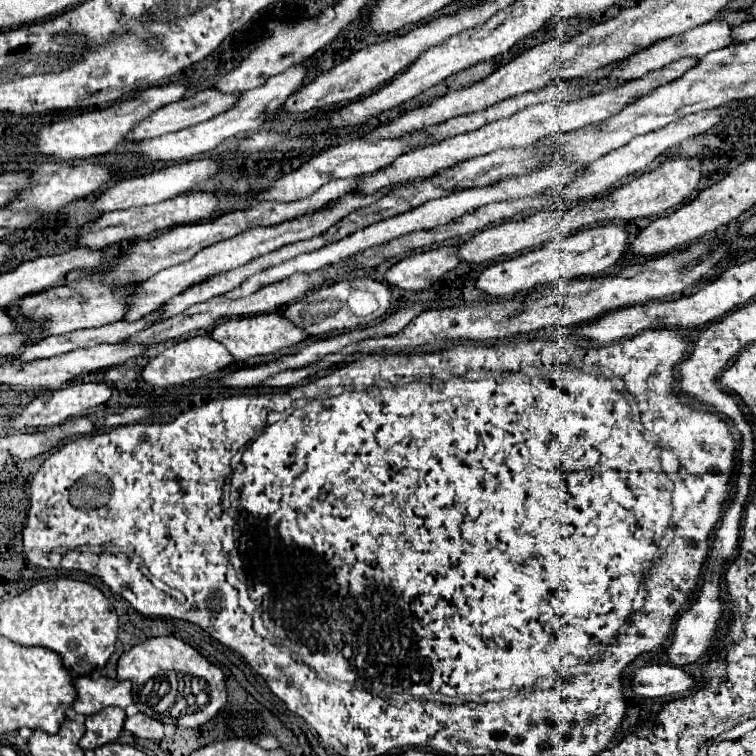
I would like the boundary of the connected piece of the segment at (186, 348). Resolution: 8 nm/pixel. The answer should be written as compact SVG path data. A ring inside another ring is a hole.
M193 336L193 338L181 340L181 342L173 344L171 348L167 348L167 358L157 358L157 360L149 362L151 366L147 364L147 368L141 372L141 376L145 378L147 384L161 386L161 388L183 386L187 382L205 378L211 372L223 370L223 368L231 366L233 362L235 362L235 358L227 352L227 348L223 344L219 344L217 340L213 340L211 336Z

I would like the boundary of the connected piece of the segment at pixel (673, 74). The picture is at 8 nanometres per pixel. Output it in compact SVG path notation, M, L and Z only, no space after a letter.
M681 58L661 70L653 70L637 80L629 80L617 88L611 88L611 90L605 90L601 94L595 94L595 96L589 96L589 98L581 98L577 102L543 102L543 104L537 104L537 106L529 106L509 118L503 118L503 120L497 120L495 124L489 124L485 128L479 128L477 132L465 132L461 136L451 136L447 140L443 140L441 144L435 144L435 146L427 146L427 148L419 148L419 150L413 150L413 152L407 152L403 156L399 156L393 164L389 164L387 168L381 168L373 174L367 174L367 176L361 176L363 180L357 184L355 192L359 192L361 196L369 196L369 194L375 194L383 188L389 188L389 184L401 184L401 182L409 182L409 180L417 180L417 178L429 178L433 176L435 172L439 172L441 168L449 168L453 164L459 164L463 160L469 160L469 158L475 158L475 156L483 156L483 154L489 154L489 152L495 152L495 150L501 150L501 148L527 148L531 146L533 142L537 142L539 138L543 136L549 136L549 134L557 134L557 132L573 132L577 128L583 128L587 124L593 124L593 122L599 122L599 120L605 120L609 116L615 116L619 114L625 106L633 104L635 100L647 96L651 90L663 86L663 84L669 84L671 80L677 80L681 78L687 70L691 70L693 66L697 66L697 58Z

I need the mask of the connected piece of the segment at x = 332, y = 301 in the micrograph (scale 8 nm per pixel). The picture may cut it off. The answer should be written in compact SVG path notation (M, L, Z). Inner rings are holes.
M363 276L363 280L361 278L353 278L353 280L345 278L345 280L335 282L335 284L327 284L327 286L315 288L315 298L307 296L307 298L303 298L303 300L287 306L287 310L283 314L289 316L291 320L295 320L297 328L303 328L311 336L323 336L323 334L333 332L333 330L339 330L339 332L343 332L343 330L355 330L359 326L375 322L375 320L383 318L389 308L391 308L391 288L389 288L389 284L373 280L369 276ZM355 292L369 292L371 298L375 300L375 306L365 316L355 314L353 308L351 308L351 304L349 304L349 298Z

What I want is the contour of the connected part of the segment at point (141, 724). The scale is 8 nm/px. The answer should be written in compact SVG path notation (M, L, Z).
M141 712L135 714L135 716L127 716L123 728L129 730L131 734L135 734L137 738L143 738L143 740L161 740L163 738L161 722L149 718Z

